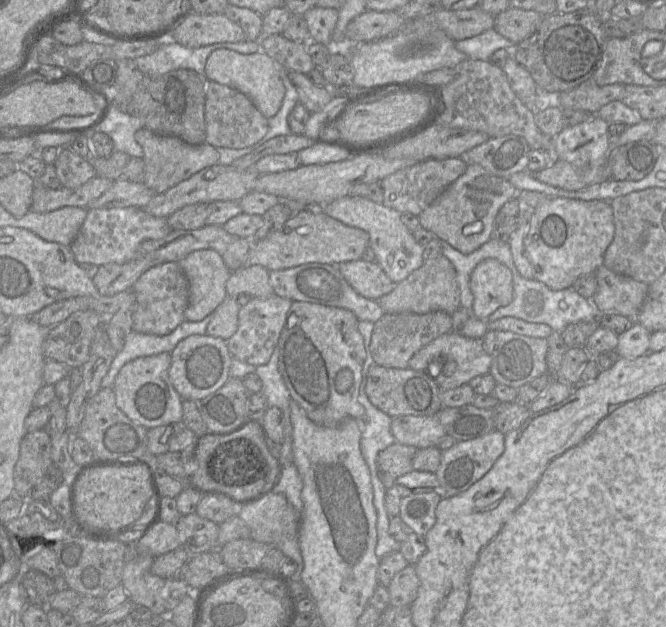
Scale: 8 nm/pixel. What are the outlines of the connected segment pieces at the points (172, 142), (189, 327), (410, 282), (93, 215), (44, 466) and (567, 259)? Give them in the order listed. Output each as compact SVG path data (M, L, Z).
M147 128L139 129L134 138L143 149L145 164L143 183L155 194L165 192L200 170L219 163L216 148L206 142L191 145L177 137L159 135Z
M212 314L197 322L183 321L170 334L158 336L132 330L125 339L123 348L117 352L107 374L101 381L101 388L113 388L114 381L121 368L128 362L144 356L171 353L175 346L191 335L207 334L207 326Z
M444 255L425 259L422 266L413 271L403 281L397 283L391 292L379 298L377 302L384 314L424 314L431 311L443 311L452 314L461 307L460 289L454 266Z
M139 207L88 209L87 216L70 249L78 264L97 268L108 263L123 264L137 256L139 245L148 239L166 237L170 228L167 218L155 217Z
M45 429L27 432L14 468L14 496L28 500L35 484L53 463L51 439Z
M545 197L533 210L529 211L529 232L525 237L524 246L534 269L534 279L544 283L548 288L554 291L564 290L566 288L571 288L574 282L581 276L586 274L595 274L595 271L603 265L605 252L608 246L611 244L614 238L614 217L613 210L610 205L610 201L585 201L579 199L570 199L564 197Z

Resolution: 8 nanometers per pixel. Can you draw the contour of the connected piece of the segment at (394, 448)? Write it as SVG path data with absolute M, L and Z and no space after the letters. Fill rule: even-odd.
M393 443L382 450L377 457L378 476L386 489L390 489L396 480L413 471L413 459L418 448Z

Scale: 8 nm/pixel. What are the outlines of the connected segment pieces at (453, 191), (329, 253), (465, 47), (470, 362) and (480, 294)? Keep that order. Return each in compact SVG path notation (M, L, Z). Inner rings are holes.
M468 164L465 172L420 213L420 226L468 255L491 239L499 210L517 192L508 179L493 175L478 164Z
M308 207L294 213L280 230L260 241L251 241L251 247L244 266L261 265L268 271L276 271L307 263L338 265L343 262L360 259L365 249L370 247L369 245L370 237L366 231L347 226L317 208Z
M494 28L471 38L455 41L455 47L464 53L468 57L467 59L482 61L489 61L491 55L499 49L512 52L516 45Z
M450 331L417 351L409 361L412 370L427 373L441 390L468 384L473 378L489 373L491 357L484 350L482 339L473 339Z
M494 258L481 261L470 275L473 294L472 314L487 321L497 309L509 305L514 298L511 270Z

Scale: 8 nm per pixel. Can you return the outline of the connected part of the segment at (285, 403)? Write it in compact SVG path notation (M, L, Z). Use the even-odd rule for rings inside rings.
M277 345L269 361L264 365L256 366L255 373L260 377L262 381L261 392L265 395L269 407L275 406L282 411L284 415L284 428L285 428L286 417L290 417L290 393L279 372L278 360L279 360L279 348Z

